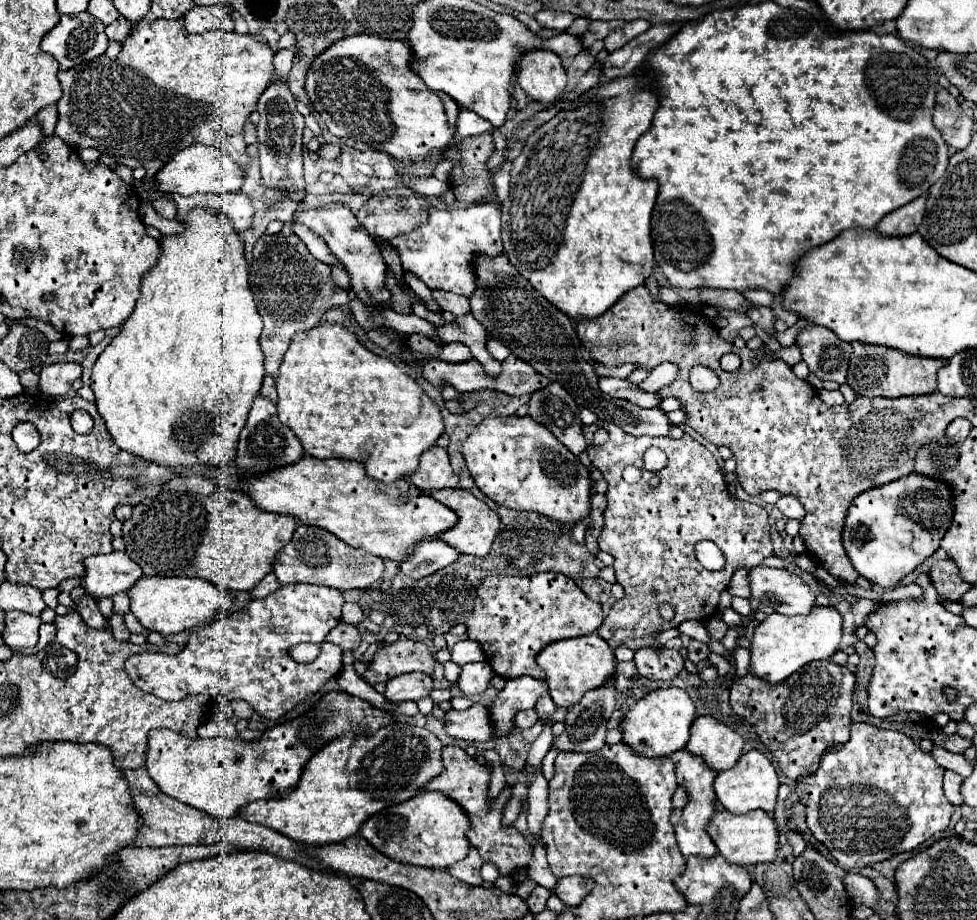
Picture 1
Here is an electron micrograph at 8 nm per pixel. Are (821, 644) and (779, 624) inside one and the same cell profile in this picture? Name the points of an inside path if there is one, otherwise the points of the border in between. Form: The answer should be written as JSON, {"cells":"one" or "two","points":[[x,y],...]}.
{"cells":"one","points":[[820,641],[807,641]]}

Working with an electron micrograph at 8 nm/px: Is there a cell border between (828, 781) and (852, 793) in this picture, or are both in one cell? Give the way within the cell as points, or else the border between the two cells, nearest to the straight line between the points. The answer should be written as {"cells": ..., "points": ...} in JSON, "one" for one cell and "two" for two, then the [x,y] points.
{"cells":"one","points":[[842,781]]}

